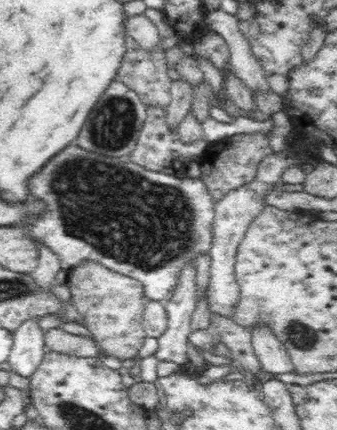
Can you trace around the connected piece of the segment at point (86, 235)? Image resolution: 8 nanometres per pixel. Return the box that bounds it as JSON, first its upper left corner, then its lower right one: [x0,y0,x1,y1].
[23,145,215,303]

